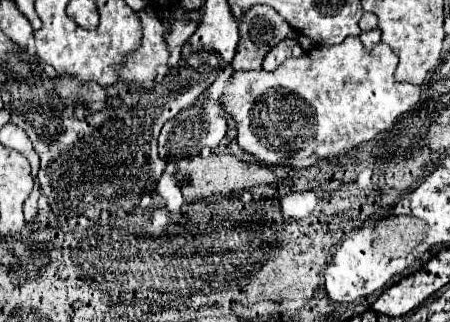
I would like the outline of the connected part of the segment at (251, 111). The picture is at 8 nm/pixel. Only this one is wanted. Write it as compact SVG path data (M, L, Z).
M347 38L335 46L315 46L299 58L285 60L273 72L235 72L233 84L225 88L221 100L237 122L237 140L245 152L263 164L307 168L321 158L343 154L353 146L373 140L379 132L391 128L399 116L415 108L421 87L401 84L393 78L397 62L397 54L383 42L367 50L359 38Z

